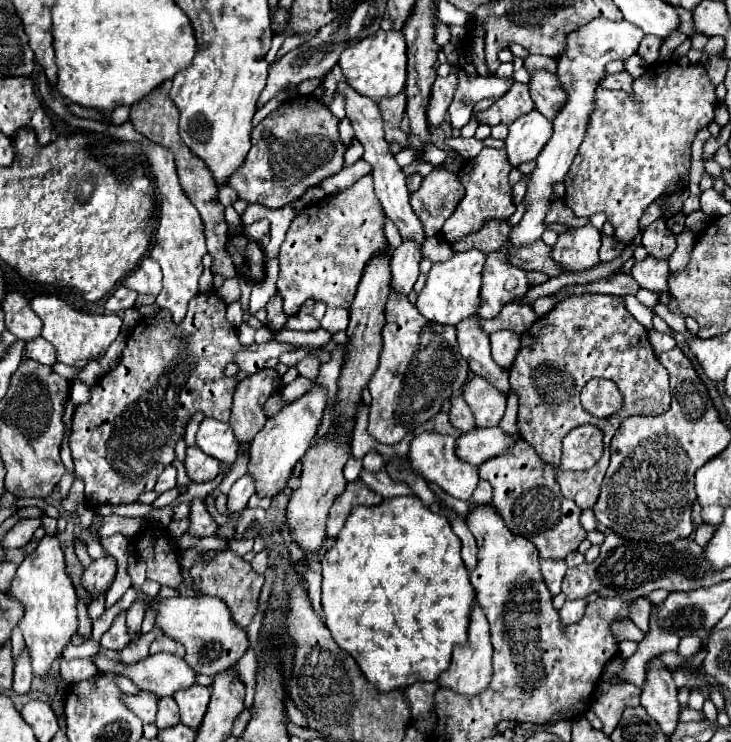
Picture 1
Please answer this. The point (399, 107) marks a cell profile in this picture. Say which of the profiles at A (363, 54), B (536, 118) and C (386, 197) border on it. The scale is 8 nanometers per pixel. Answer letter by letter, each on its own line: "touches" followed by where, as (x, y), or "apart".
A: touches (391, 97)
B: apart
C: touches (382, 125)

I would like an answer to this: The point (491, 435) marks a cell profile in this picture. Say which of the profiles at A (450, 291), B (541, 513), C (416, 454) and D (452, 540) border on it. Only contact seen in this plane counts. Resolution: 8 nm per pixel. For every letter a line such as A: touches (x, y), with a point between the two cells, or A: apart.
A: apart
B: touches (495, 455)
C: touches (461, 458)
D: apart

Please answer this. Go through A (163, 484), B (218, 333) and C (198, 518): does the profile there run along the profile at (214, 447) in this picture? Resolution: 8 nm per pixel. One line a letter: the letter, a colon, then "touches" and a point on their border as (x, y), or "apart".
A: apart
B: touches (216, 419)
C: apart

